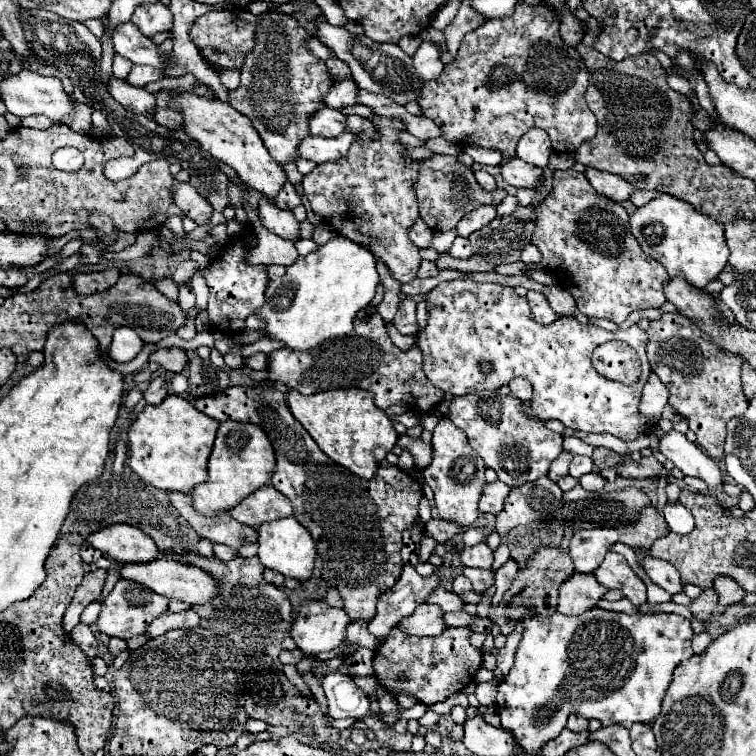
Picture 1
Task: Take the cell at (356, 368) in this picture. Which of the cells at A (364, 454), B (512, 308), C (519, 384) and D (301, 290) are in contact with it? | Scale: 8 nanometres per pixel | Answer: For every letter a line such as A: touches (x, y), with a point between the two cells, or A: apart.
A: touches (340, 388)
B: touches (425, 373)
C: apart
D: touches (323, 343)

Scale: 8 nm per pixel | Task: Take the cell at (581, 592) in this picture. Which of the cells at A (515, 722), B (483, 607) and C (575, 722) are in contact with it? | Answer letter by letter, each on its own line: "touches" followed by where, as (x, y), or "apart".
A: touches (575, 615)
B: apart
C: apart

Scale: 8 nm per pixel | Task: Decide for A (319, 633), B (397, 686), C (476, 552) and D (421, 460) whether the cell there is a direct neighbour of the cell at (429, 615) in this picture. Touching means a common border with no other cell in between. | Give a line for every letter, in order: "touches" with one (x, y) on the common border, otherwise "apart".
A: apart
B: touches (423, 635)
C: apart
D: apart

